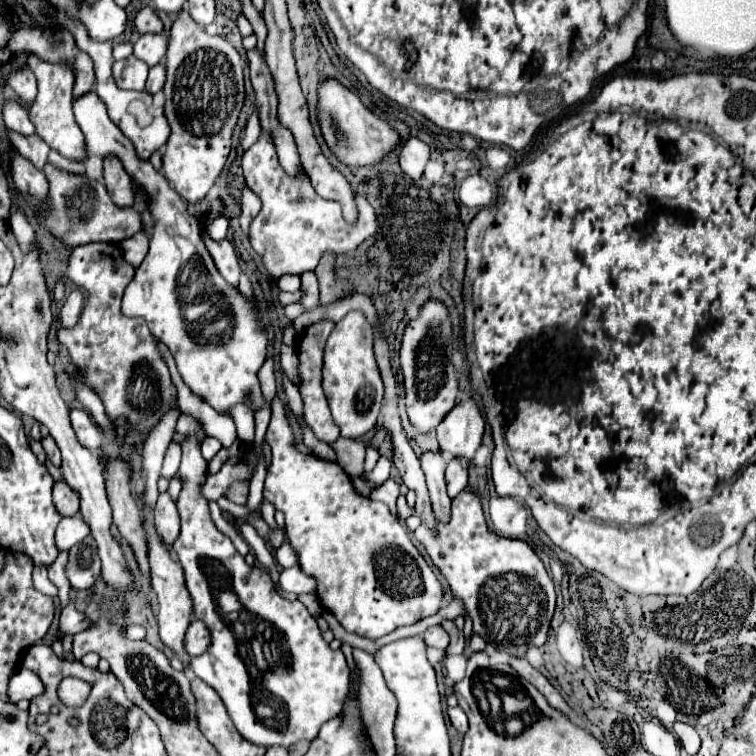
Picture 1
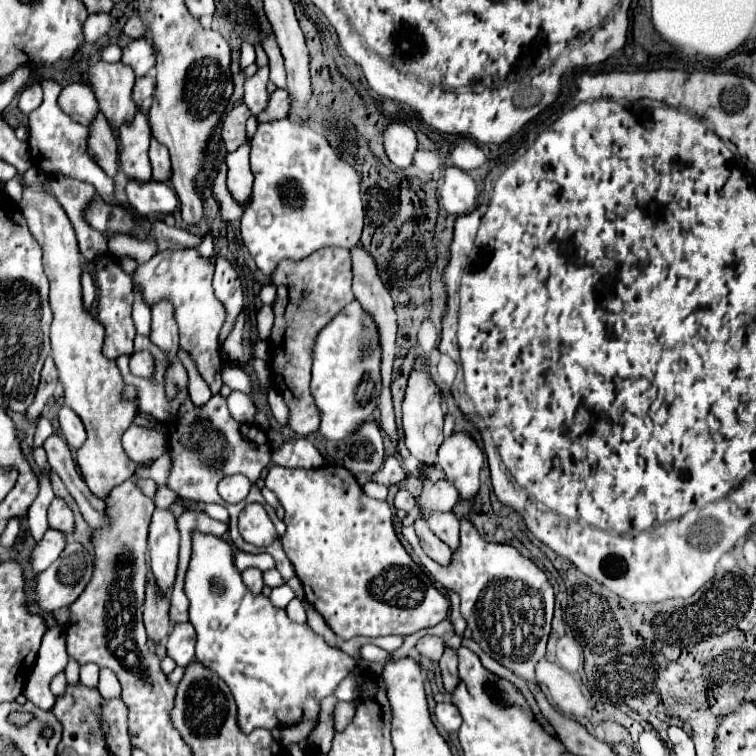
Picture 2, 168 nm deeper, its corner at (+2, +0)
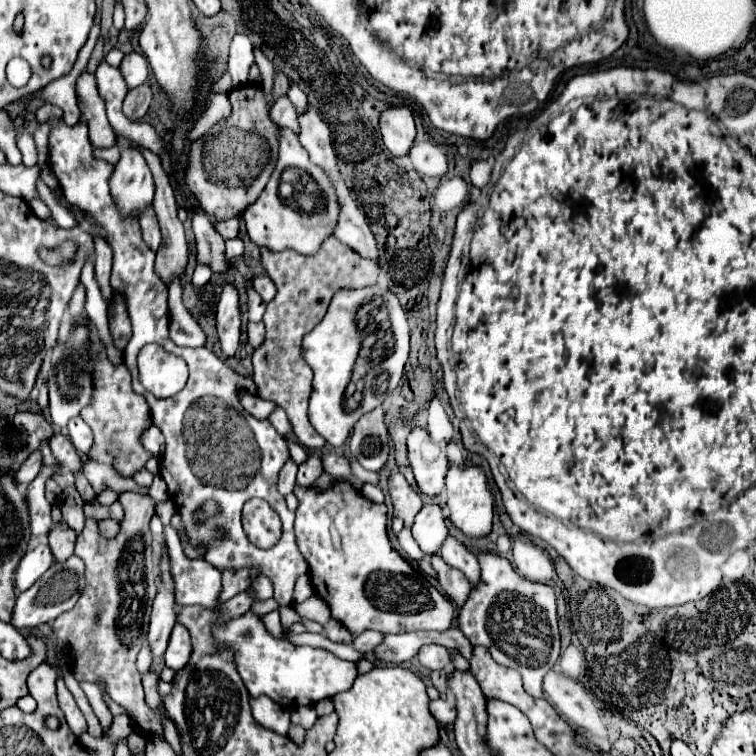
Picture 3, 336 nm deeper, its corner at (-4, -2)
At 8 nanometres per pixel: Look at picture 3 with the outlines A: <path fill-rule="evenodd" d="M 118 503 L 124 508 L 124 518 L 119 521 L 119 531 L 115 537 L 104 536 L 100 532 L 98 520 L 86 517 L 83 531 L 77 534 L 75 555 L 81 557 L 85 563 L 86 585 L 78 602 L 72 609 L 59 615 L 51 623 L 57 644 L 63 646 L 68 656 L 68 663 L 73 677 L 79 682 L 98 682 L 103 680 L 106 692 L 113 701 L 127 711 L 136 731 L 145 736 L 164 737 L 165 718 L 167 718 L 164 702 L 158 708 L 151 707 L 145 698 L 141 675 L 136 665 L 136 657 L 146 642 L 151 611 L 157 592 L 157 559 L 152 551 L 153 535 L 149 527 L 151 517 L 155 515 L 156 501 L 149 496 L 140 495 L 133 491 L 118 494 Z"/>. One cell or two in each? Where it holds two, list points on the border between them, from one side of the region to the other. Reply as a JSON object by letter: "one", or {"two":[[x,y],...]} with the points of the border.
{"A":"one"}

